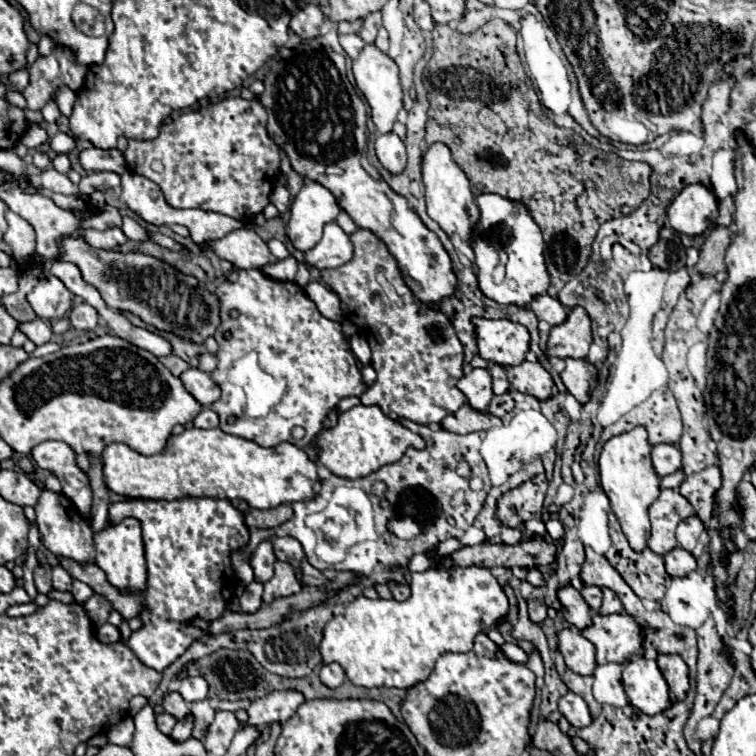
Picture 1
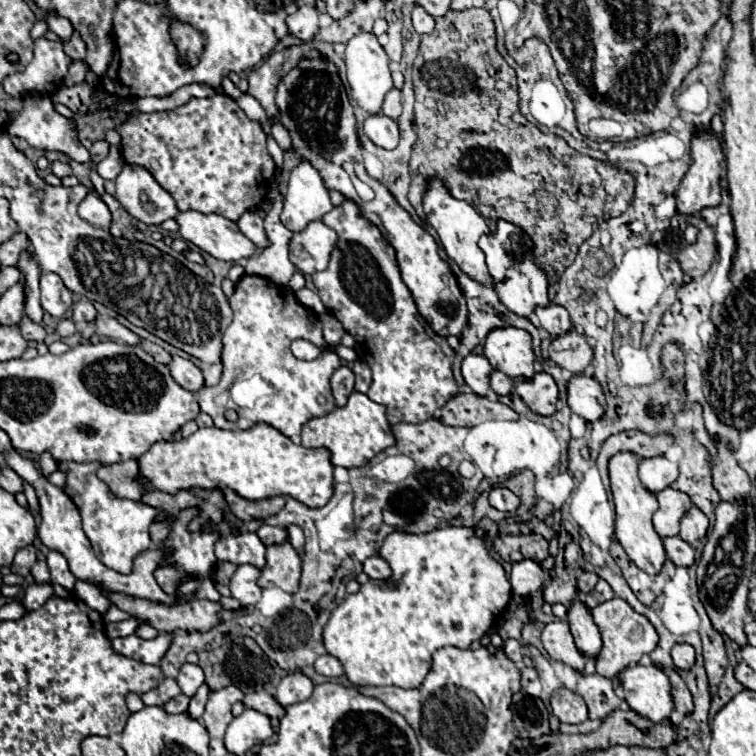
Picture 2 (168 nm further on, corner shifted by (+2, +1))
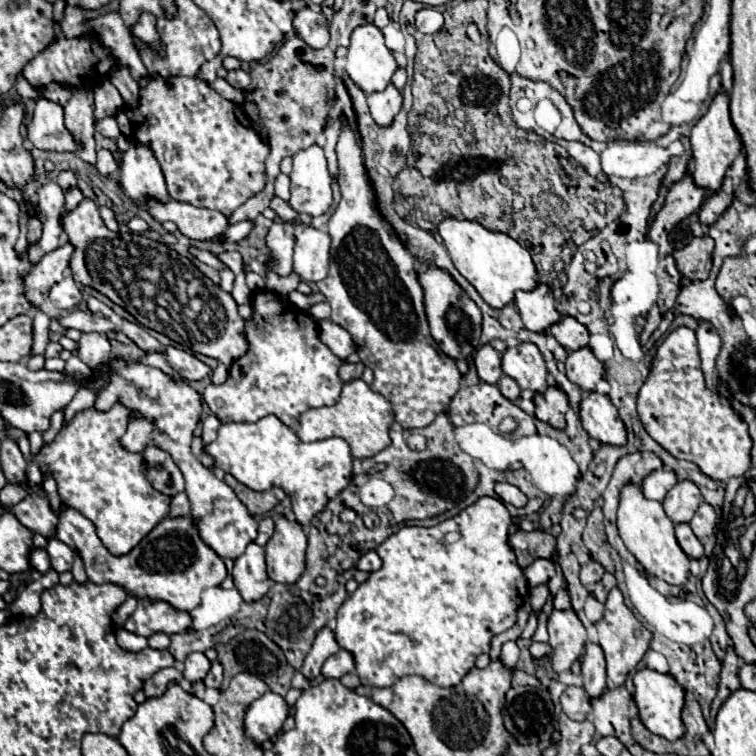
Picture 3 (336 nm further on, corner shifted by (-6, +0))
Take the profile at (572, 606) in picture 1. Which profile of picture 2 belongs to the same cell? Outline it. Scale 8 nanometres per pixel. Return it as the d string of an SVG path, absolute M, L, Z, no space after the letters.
M576 599L576 603L572 603L572 607L568 607L566 621L570 623L570 631L574 635L578 649L584 655L588 655L590 659L594 659L602 647L602 639L600 639L600 631L596 627L588 607L580 599Z

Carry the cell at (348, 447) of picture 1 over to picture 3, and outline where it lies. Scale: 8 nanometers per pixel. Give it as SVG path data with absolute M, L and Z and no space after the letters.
M356 378L344 382L340 400L334 406L308 408L308 412L300 416L300 428L296 434L302 442L316 442L332 436L340 436L350 444L354 458L370 458L390 444L388 430L392 420L394 420L394 412L390 402L378 392L374 392L364 380Z

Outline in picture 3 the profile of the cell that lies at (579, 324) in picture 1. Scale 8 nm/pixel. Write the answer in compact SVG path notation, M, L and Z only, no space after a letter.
M590 348L570 352L566 358L566 376L584 392L594 392L596 384L604 378L604 364L596 360Z

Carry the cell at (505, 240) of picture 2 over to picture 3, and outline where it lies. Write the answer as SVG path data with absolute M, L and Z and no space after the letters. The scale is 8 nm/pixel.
M538 284L532 292L516 292L516 306L524 326L532 332L544 332L560 320L552 290L546 284Z

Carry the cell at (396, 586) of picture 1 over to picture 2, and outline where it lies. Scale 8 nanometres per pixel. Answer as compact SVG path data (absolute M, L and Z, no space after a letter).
M380 555L368 557L364 561L364 573L370 579L378 579L378 581L384 581L384 579L390 579L392 577L392 569L388 567L388 561L384 561Z

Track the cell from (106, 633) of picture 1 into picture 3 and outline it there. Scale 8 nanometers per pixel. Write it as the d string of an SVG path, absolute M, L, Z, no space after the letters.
M140 598L136 610L124 622L124 628L128 632L134 632L134 634L140 634L146 638L156 632L164 632L164 634L172 636L190 626L192 626L192 616L188 612L176 610L164 600L154 602L148 598Z

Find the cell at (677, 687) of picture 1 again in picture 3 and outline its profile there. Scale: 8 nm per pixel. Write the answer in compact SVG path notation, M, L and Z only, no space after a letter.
M686 694L686 706L684 706L684 712L682 712L682 720L684 720L686 732L692 734L692 736L704 738L710 732L708 726L706 726L706 722L704 722L700 704L694 700L692 694Z

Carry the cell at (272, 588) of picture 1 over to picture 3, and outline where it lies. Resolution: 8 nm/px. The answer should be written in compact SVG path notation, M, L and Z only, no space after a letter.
M276 516L274 524L274 534L266 544L268 576L276 582L294 584L304 572L306 530L286 516Z

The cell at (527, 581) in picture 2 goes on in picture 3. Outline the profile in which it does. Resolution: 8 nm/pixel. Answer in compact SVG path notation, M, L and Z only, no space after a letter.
M538 558L532 566L524 568L524 576L526 576L530 588L548 582L554 574L556 574L556 568L554 568L554 562L550 558Z

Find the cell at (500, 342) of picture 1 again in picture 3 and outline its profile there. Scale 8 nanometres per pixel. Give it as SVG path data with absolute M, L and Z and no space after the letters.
M534 344L508 348L502 354L502 370L506 376L514 378L522 390L544 392L548 388L546 362Z

